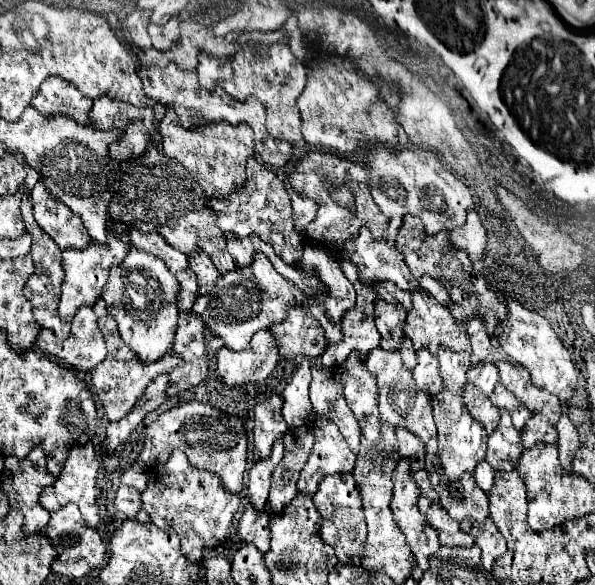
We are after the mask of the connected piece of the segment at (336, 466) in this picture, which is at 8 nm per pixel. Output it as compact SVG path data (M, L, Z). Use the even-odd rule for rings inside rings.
M316 416L312 432L316 442L298 480L298 492L302 494L316 494L318 484L328 474L352 472L356 460L354 452L348 448L346 440L340 436L332 420Z

